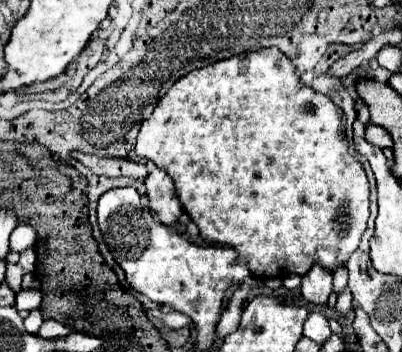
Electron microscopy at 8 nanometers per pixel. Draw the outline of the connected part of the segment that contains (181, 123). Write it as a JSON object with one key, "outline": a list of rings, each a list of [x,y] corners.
{"outline":[[[266,47],[266,49],[258,49],[258,51],[232,55],[228,59],[216,61],[208,67],[194,69],[186,77],[180,77],[170,87],[170,91],[162,97],[162,101],[156,105],[150,119],[146,119],[142,123],[140,133],[138,133],[138,141],[136,141],[136,155],[152,161],[156,167],[164,169],[172,177],[172,181],[176,185],[176,195],[178,195],[184,211],[198,225],[200,237],[206,243],[234,247],[238,251],[238,261],[246,263],[250,273],[256,279],[262,279],[262,281],[272,279],[272,277],[284,279],[292,273],[304,275],[316,263],[328,271],[334,271],[340,265],[346,265],[350,255],[360,245],[362,233],[366,231],[366,221],[370,215],[370,211],[368,211],[368,197],[370,197],[368,177],[366,177],[360,161],[356,161],[348,153],[344,123],[346,123],[344,111],[338,105],[334,105],[326,95],[316,93],[312,87],[306,87],[300,81],[296,67],[288,55],[284,55],[278,47]]]}

